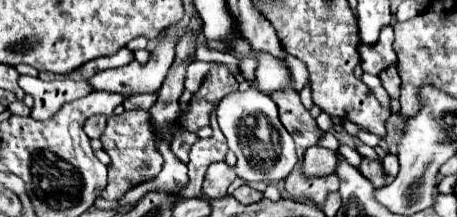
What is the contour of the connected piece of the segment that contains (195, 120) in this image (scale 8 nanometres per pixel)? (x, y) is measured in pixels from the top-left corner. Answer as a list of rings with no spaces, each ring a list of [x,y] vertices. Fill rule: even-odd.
[[[219,64],[215,70],[211,70],[211,74],[203,80],[199,92],[191,98],[183,126],[193,132],[197,132],[203,126],[209,126],[213,108],[219,104],[221,98],[235,92],[237,88],[237,80],[227,72],[225,64]]]

